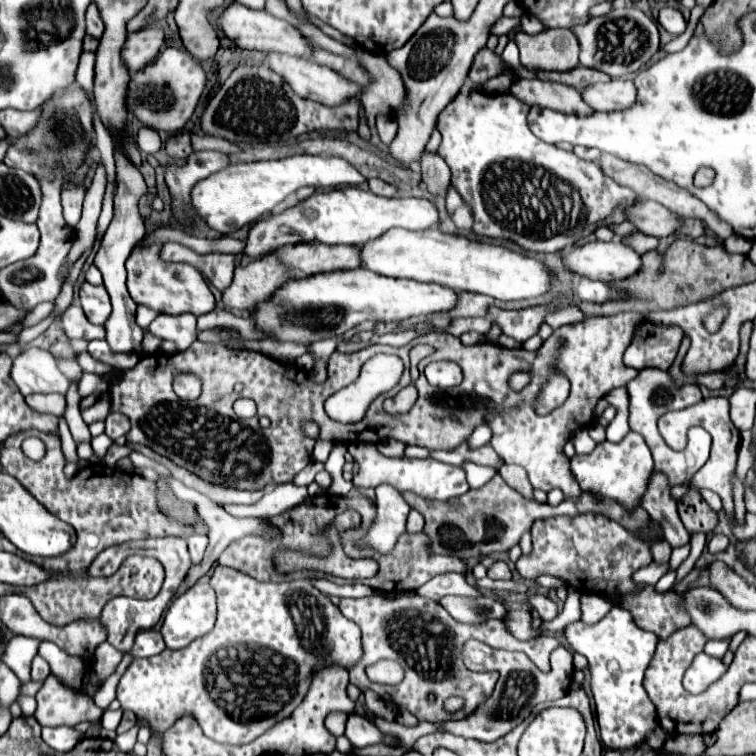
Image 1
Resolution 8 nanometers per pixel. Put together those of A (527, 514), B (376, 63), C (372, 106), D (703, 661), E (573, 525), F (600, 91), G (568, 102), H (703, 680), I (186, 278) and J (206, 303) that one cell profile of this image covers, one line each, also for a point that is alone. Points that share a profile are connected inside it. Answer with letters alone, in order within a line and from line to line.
A
B C
D H
E
F
G
I J

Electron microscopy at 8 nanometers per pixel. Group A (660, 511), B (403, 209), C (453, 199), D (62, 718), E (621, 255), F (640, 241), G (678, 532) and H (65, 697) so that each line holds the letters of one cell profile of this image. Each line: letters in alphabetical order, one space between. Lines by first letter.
A G
B
C
D H
E
F

